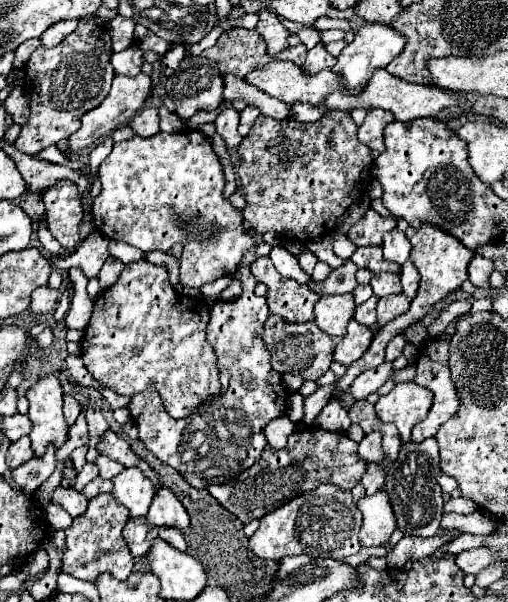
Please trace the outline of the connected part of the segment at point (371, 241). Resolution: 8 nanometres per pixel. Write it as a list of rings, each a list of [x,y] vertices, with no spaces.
[[[374,209],[366,211],[366,215],[362,217],[362,221],[358,221],[350,233],[348,233],[348,239],[354,243],[354,245],[382,245],[382,235],[392,231],[396,227],[396,219],[390,215],[390,217],[382,217],[378,215]]]

